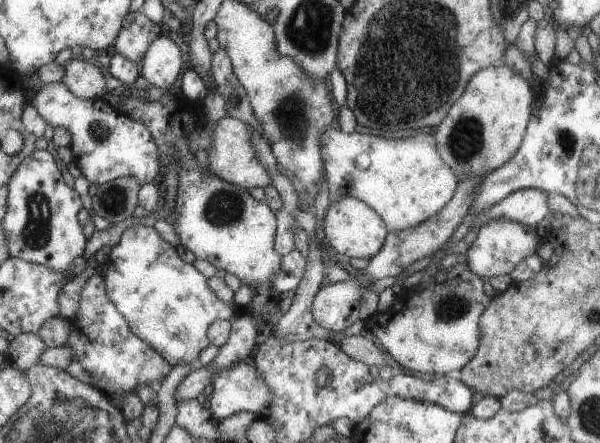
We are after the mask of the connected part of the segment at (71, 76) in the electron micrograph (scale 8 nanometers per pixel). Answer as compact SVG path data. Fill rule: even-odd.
M85 58L70 59L64 65L61 82L67 90L82 99L103 98L105 79L97 66L85 61Z

